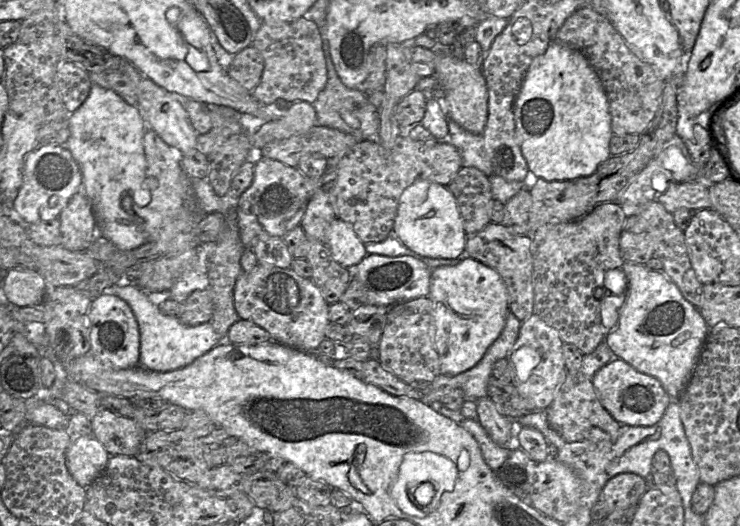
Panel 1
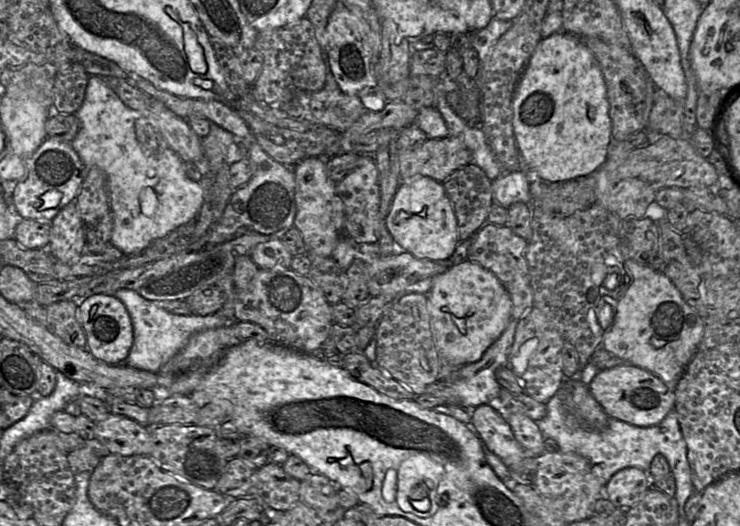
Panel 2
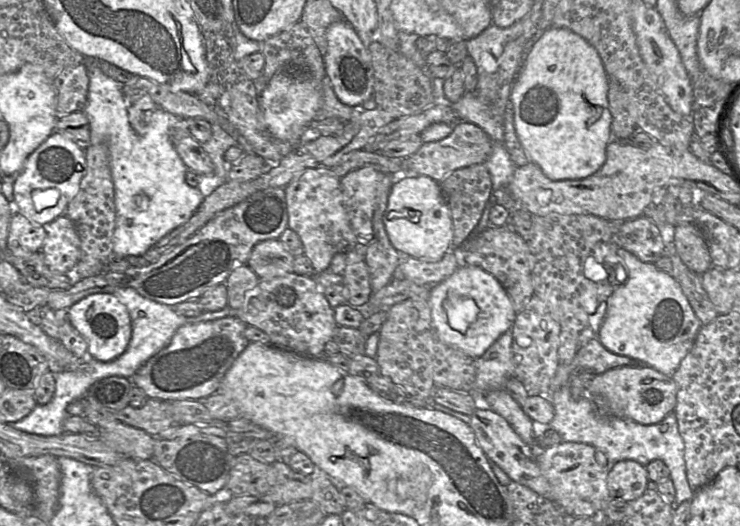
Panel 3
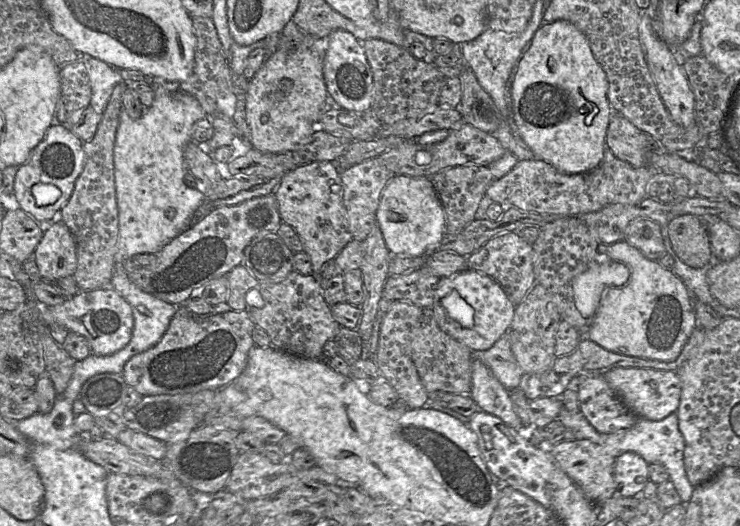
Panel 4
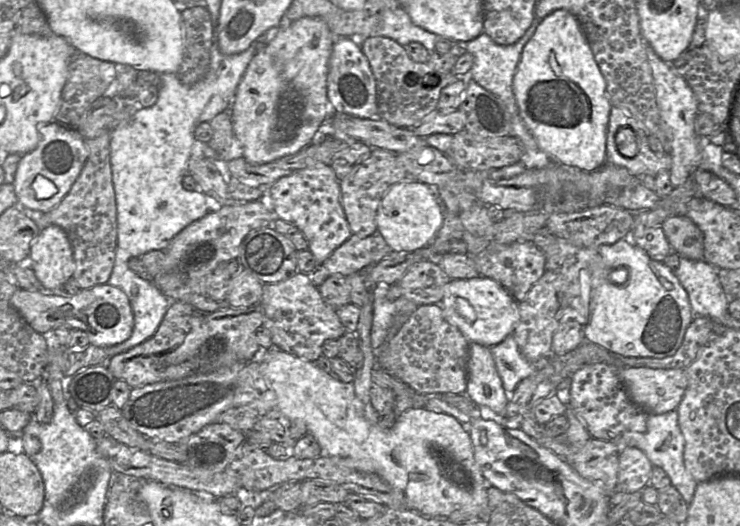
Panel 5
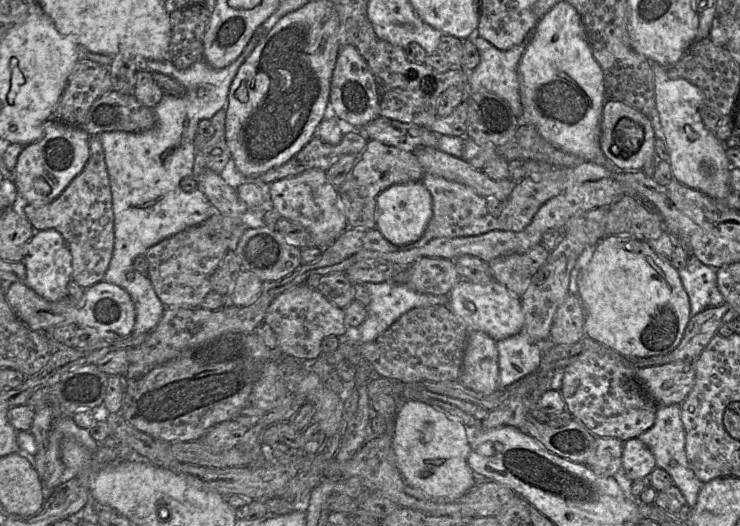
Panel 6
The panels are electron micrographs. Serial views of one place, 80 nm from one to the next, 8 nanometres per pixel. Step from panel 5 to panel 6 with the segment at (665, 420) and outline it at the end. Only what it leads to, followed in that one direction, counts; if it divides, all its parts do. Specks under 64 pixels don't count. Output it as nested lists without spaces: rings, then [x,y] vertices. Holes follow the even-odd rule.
[[[681,404],[658,405],[654,424],[640,434],[639,438],[651,451],[655,458],[656,467],[665,470],[684,496],[688,506],[694,507],[699,491],[703,485],[690,468],[685,452],[685,430],[681,420]]]

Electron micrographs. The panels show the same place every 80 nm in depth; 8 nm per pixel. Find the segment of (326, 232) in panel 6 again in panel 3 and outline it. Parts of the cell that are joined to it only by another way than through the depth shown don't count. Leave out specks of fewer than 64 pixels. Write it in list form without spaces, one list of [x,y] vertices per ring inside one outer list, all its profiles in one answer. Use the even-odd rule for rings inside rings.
[[[304,168],[293,176],[284,190],[288,227],[299,235],[303,243],[304,255],[311,261],[314,274],[328,269],[335,254],[347,253],[357,245],[343,206],[340,177],[331,168]]]

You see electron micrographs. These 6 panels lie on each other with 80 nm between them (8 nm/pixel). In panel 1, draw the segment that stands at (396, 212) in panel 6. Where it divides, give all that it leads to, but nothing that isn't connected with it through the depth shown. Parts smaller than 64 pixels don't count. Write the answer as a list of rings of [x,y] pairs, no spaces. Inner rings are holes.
[[[423,179],[416,180],[403,191],[393,234],[407,248],[425,258],[459,258],[465,252],[468,239],[453,193],[445,185]]]

